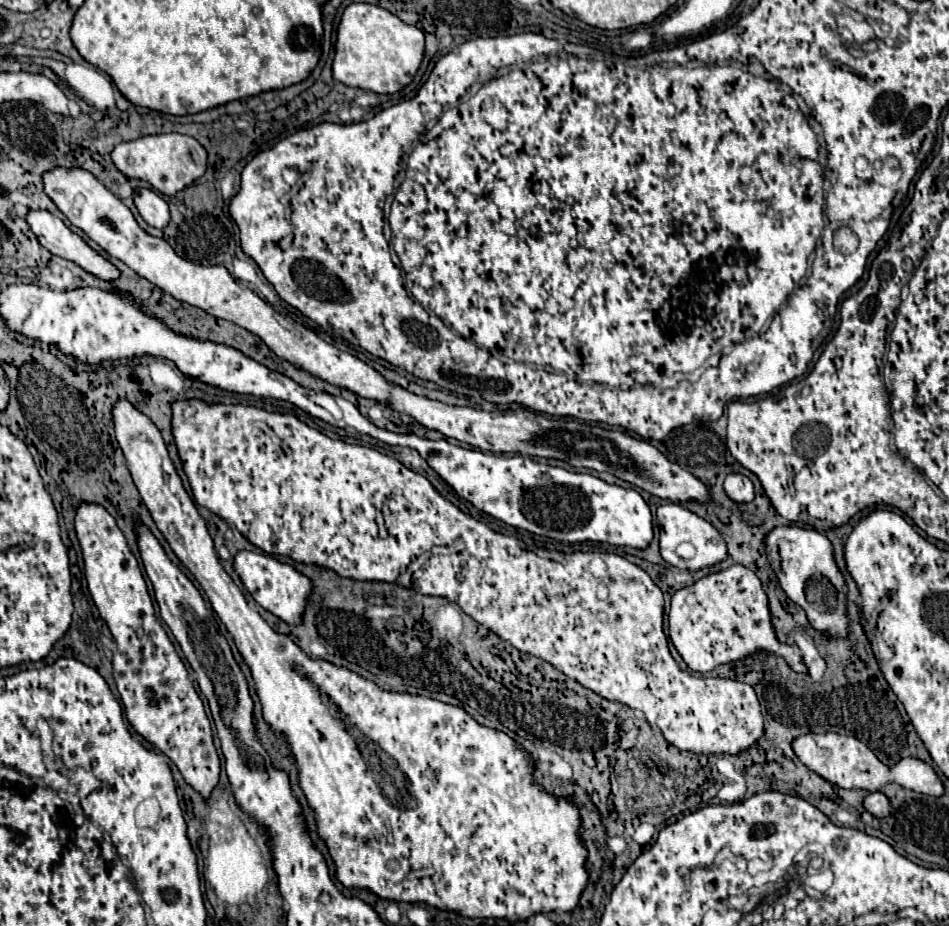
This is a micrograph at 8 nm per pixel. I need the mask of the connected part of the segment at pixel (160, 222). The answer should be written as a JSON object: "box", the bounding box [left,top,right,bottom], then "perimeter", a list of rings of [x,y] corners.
{"box":[134,189,170,227],"perimeter":[[[136,189],[134,193],[134,205],[138,209],[138,213],[142,215],[142,219],[152,225],[152,227],[166,227],[170,221],[170,213],[168,213],[168,205],[166,201],[154,193],[152,189]]]}

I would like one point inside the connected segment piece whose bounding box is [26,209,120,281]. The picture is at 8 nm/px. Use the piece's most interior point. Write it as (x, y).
(49, 230)

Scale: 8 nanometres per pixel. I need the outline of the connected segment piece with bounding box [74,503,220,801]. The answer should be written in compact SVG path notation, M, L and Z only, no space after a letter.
M80 503L74 519L80 541L90 595L108 623L114 641L114 681L118 685L126 717L134 731L164 753L182 773L184 781L208 801L220 779L220 757L212 741L210 721L188 671L172 641L154 615L146 581L116 519L98 503Z

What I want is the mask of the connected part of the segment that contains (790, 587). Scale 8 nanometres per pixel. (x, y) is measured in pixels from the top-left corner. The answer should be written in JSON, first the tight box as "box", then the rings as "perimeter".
{"box":[764,525,848,637],"perimeter":[[[798,525],[774,527],[764,537],[764,551],[770,567],[774,569],[782,591],[798,603],[814,629],[826,631],[830,637],[848,635],[848,617],[846,617],[846,585],[834,563],[832,543],[826,535],[814,529],[802,529]]]}

